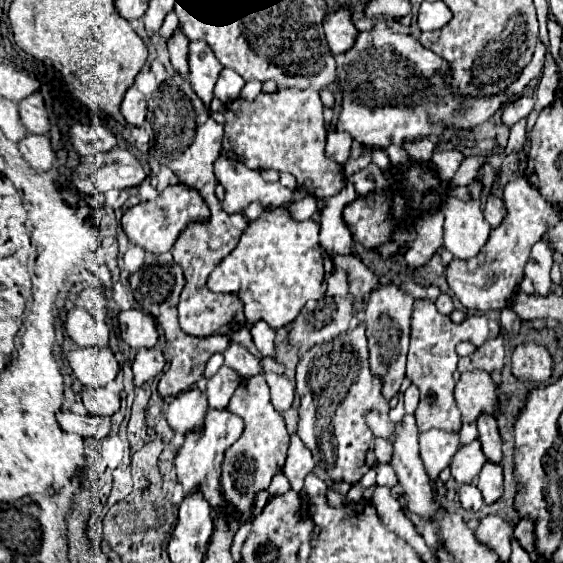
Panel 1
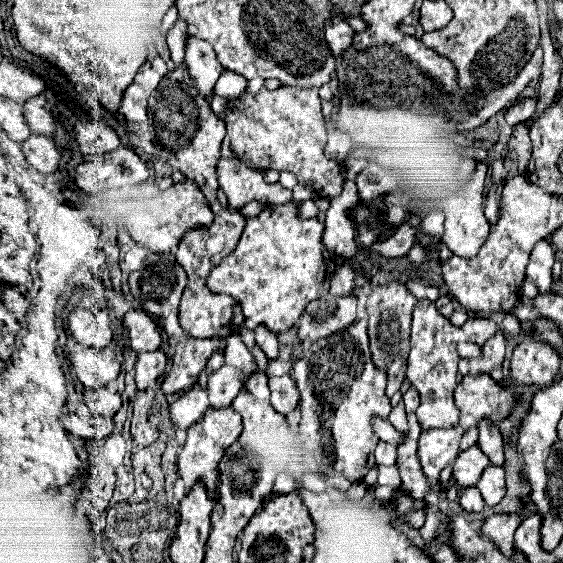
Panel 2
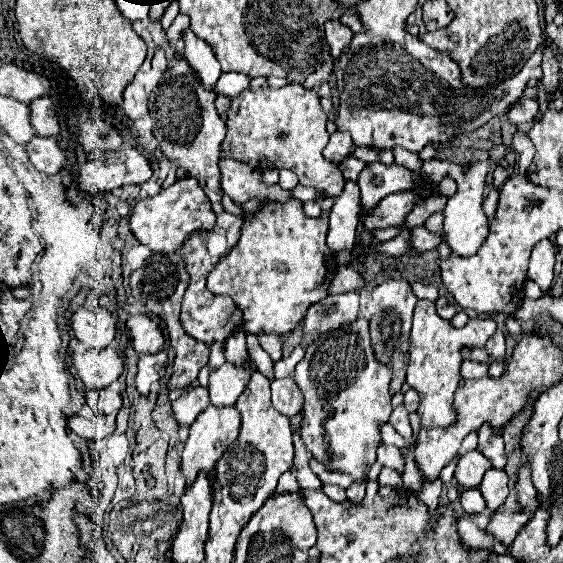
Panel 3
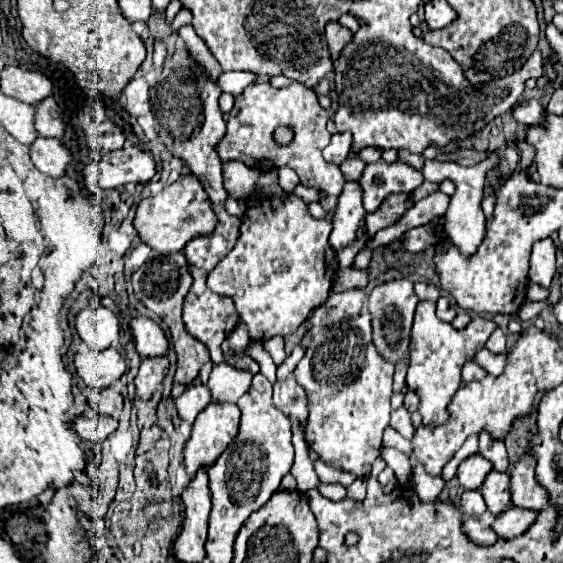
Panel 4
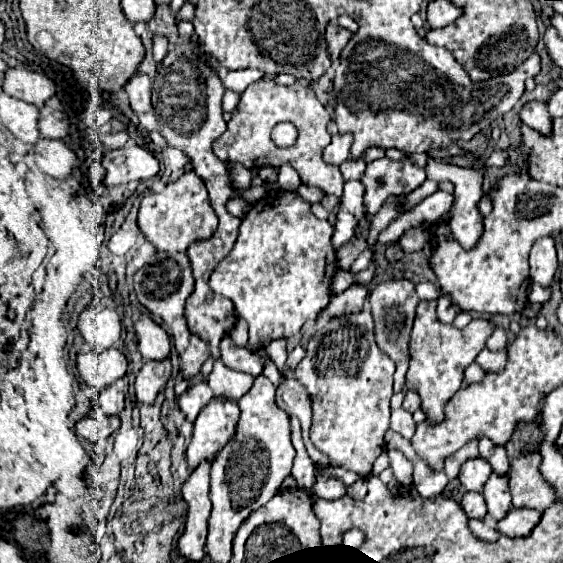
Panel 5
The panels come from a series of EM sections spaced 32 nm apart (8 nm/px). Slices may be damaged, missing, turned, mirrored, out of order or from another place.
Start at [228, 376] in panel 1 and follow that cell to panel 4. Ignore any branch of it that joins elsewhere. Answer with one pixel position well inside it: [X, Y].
[228, 384]

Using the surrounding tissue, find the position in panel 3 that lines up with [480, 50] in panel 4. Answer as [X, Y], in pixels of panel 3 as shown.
[480, 50]

